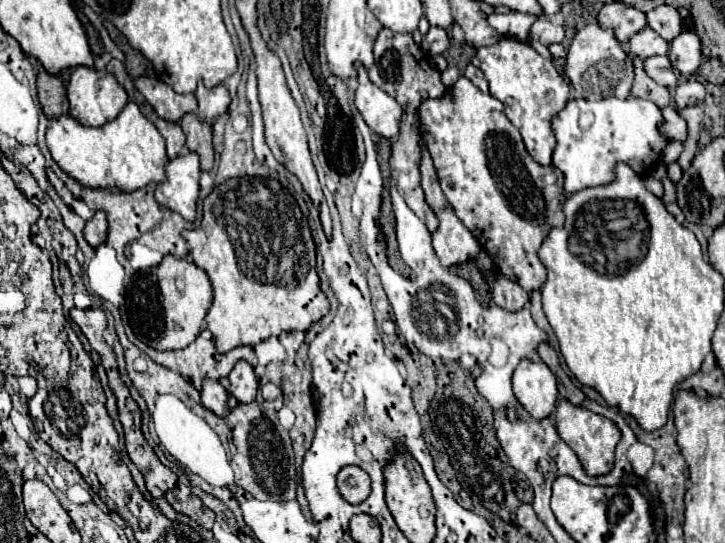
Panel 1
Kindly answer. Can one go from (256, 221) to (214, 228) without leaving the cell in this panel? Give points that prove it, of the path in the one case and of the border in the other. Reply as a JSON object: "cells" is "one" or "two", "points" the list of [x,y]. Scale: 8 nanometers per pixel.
{"cells":"one","points":[[231,213]]}

